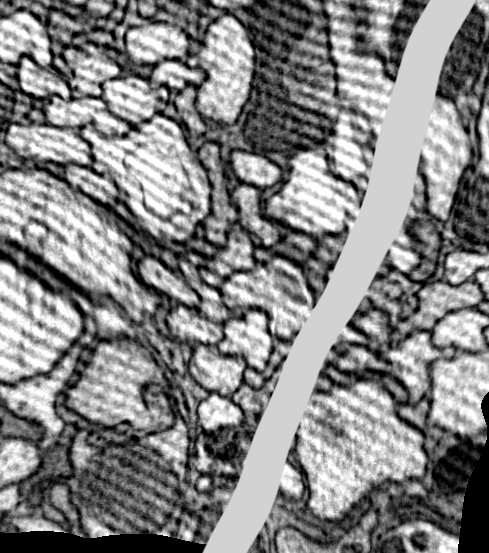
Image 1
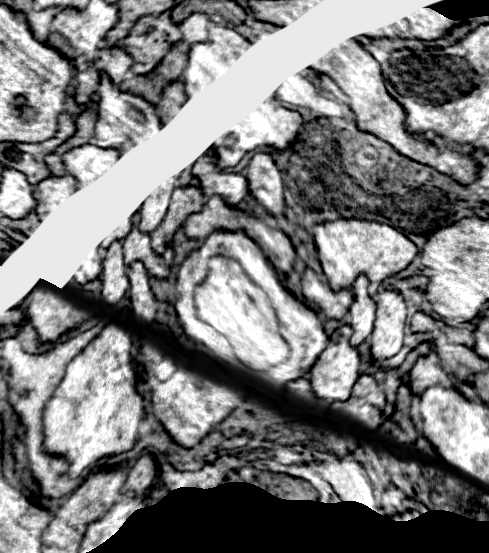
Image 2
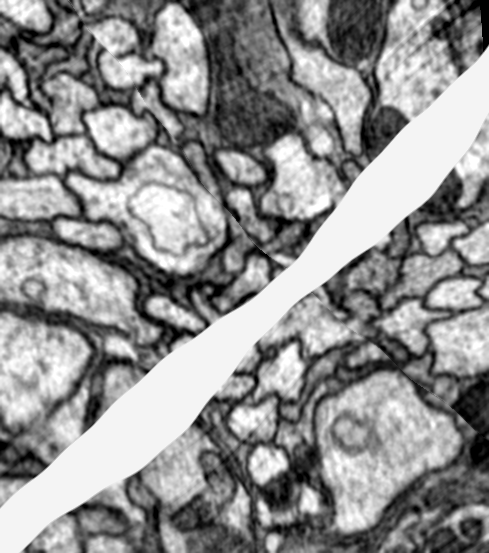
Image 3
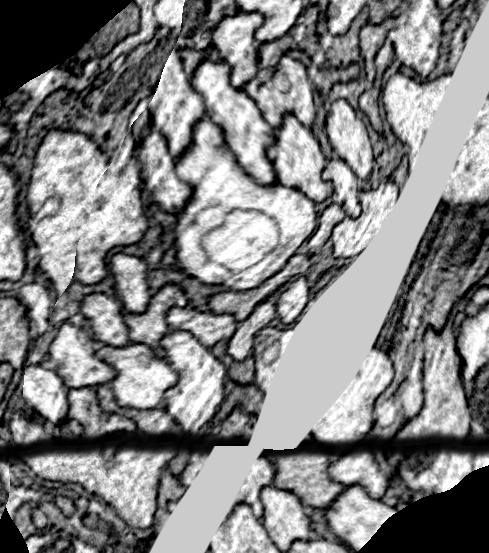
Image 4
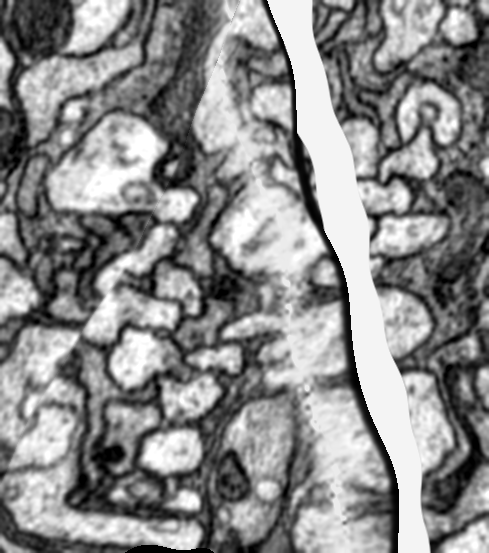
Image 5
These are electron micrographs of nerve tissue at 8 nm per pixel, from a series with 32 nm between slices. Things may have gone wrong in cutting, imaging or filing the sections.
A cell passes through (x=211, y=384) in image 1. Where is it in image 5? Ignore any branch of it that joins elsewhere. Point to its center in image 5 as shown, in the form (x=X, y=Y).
(x=181, y=403)

